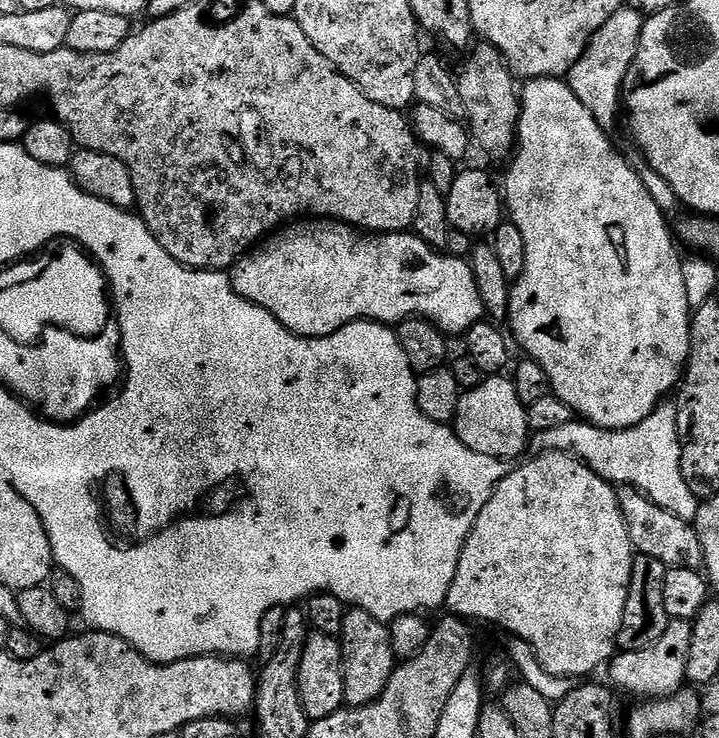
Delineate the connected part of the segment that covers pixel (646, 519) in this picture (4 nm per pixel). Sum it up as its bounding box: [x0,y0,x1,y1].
[618,487,703,569]

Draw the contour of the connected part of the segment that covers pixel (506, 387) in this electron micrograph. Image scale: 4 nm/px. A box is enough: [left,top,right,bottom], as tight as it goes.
[454,374,530,462]

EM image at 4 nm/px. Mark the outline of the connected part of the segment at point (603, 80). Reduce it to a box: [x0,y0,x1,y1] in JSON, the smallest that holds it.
[566,6,645,134]

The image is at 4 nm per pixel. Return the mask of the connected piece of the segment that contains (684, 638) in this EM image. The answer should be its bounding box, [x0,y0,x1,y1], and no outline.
[608,619,693,700]

